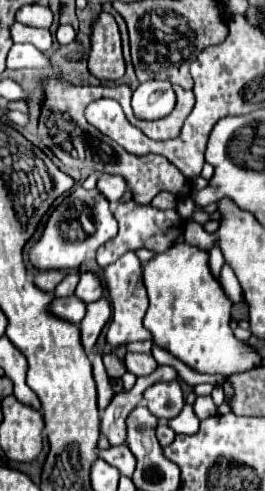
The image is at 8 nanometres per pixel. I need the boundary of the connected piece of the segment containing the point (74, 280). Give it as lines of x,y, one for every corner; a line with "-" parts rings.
67,273
67,277
57,285
55,297
69,297
69,295
73,295
77,283
79,283
79,273

